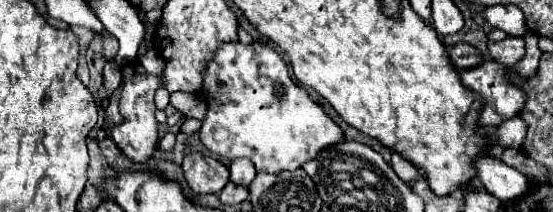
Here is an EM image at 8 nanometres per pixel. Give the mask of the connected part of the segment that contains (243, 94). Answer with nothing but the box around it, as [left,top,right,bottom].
[200,41,344,173]

